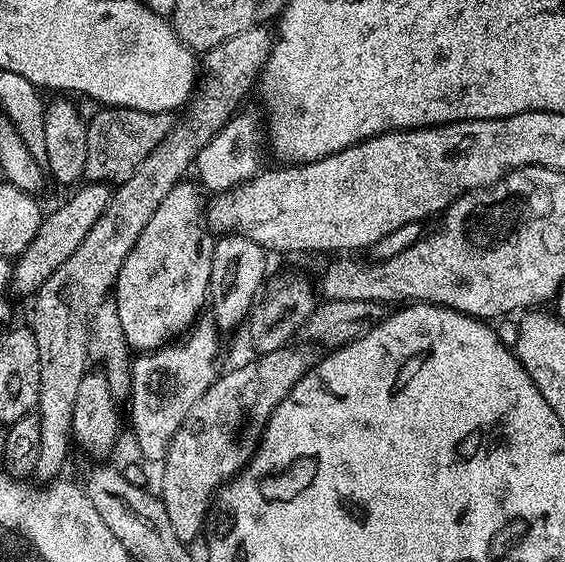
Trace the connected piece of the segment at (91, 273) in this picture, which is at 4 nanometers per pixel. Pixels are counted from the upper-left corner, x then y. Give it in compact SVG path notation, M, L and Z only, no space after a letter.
M256 24L245 28L245 32L237 32L237 36L229 36L229 40L225 40L221 44L217 44L211 50L206 51L201 58L201 70L207 73L207 82L200 81L198 83L197 89L194 91L193 97L190 99L189 105L186 107L187 115L184 118L180 117L176 121L175 126L169 132L169 136L165 136L165 140L160 146L155 148L153 152L149 154L141 162L141 168L137 168L137 172L133 172L133 176L129 176L129 180L118 183L114 187L111 202L105 208L105 212L101 216L101 220L97 220L97 224L93 224L93 228L89 228L89 236L85 236L85 240L81 240L81 248L77 248L77 252L73 252L73 256L69 256L69 260L65 260L65 264L61 264L61 268L57 268L57 272L53 272L53 276L49 276L49 280L45 280L45 284L41 284L41 288L36 290L33 295L33 301L35 303L31 306L31 319L29 319L29 325L33 336L37 340L37 356L41 356L41 388L39 389L39 404L37 407L37 413L39 419L41 420L41 456L37 456L37 468L33 472L34 477L39 477L43 479L39 480L55 480L60 477L59 474L63 470L63 465L67 462L67 457L71 454L71 448L73 449L73 437L72 437L72 428L73 428L73 404L76 403L77 390L81 385L81 380L86 376L89 371L89 359L87 357L87 332L89 329L89 319L96 306L99 305L100 301L106 299L108 295L112 293L115 289L115 281L117 276L121 272L121 264L125 264L125 256L129 256L129 252L133 252L133 244L137 244L137 240L141 236L141 232L145 232L145 224L149 224L149 220L153 216L153 212L157 212L157 208L161 204L161 200L165 200L165 196L169 196L169 192L172 188L175 187L179 182L184 181L187 169L190 168L191 162L193 163L198 159L199 155L206 151L207 147L211 145L211 141L214 138L219 137L220 130L231 121L233 115L240 109L239 106L243 102L243 97L250 92L251 86L256 85L257 75L260 70L263 69L264 63L267 62L267 58L271 54L271 48L273 45L273 34L267 31L268 27L263 24Z

